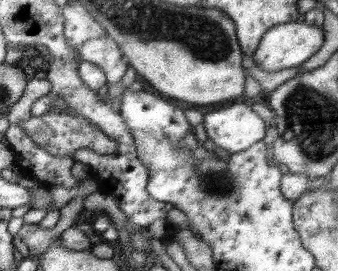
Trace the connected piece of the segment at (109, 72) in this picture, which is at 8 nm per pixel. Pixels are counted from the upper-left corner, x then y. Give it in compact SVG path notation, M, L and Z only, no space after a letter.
M107 34L104 37L89 40L80 48L82 62L96 62L106 74L110 84L121 80L127 70L127 58L123 58L120 46Z

